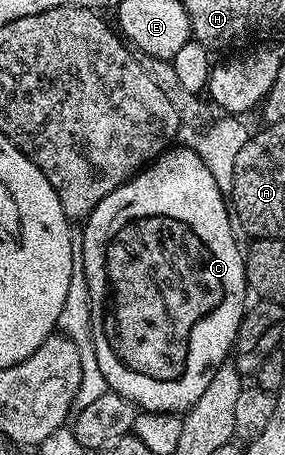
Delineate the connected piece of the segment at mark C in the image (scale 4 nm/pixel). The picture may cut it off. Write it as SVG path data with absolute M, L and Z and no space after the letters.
M172 146L163 155L151 161L146 168L136 172L130 180L117 186L113 194L105 194L105 198L101 198L101 202L97 202L95 209L85 217L83 226L81 267L85 270L91 299L91 341L97 354L97 366L101 366L101 374L105 378L108 389L121 394L126 400L131 401L136 409L144 412L186 413L187 409L193 406L193 402L201 398L213 374L217 374L221 365L228 363L235 346L237 330L241 326L244 311L249 304L247 275L243 265L245 252L241 244L239 248L238 242L235 241L236 229L233 227L233 216L229 211L225 193L217 186L217 182L213 182L213 174L209 174L209 166L205 166L205 162L194 147Z

